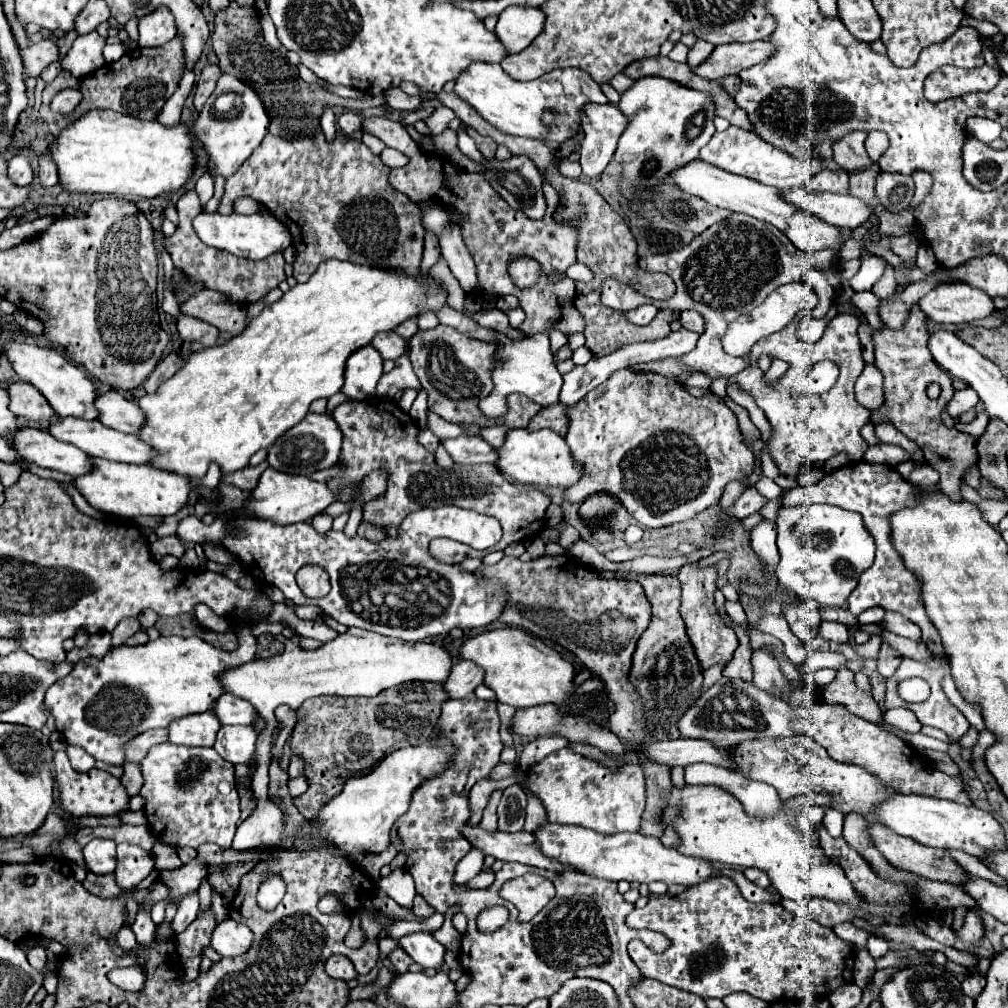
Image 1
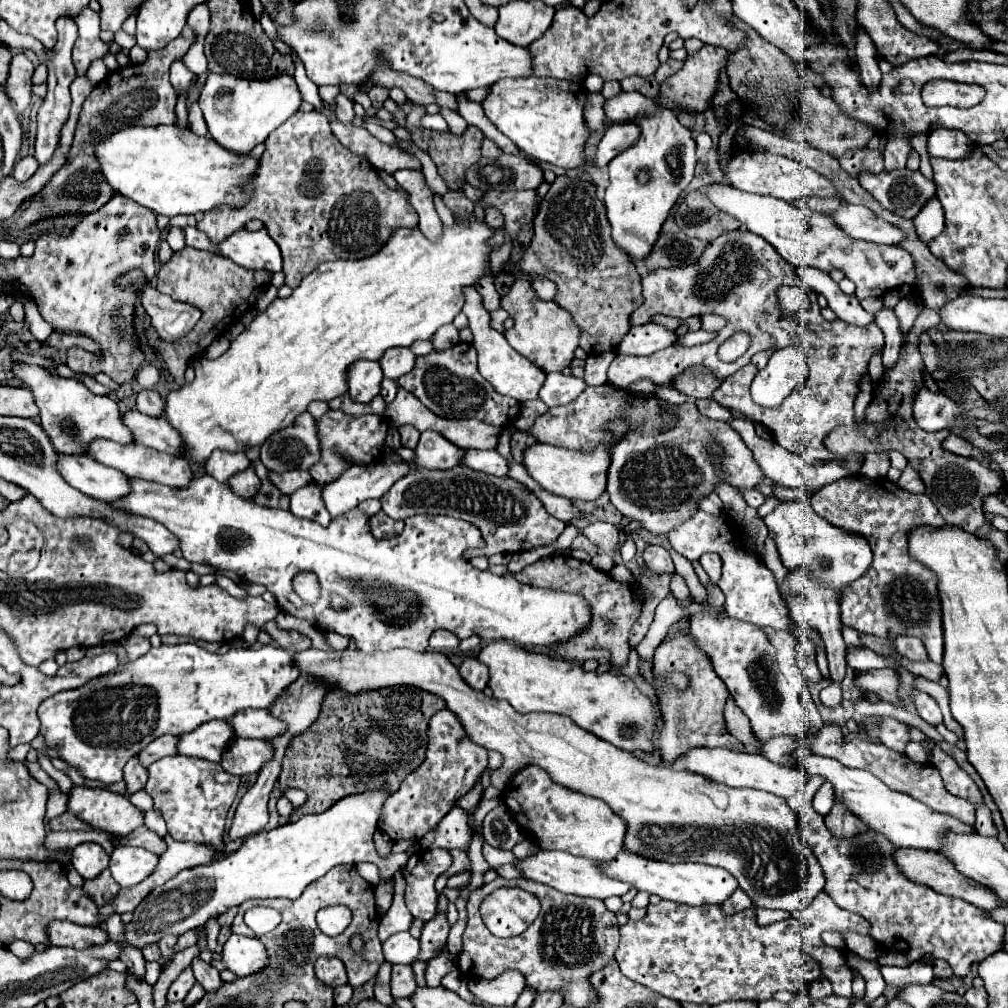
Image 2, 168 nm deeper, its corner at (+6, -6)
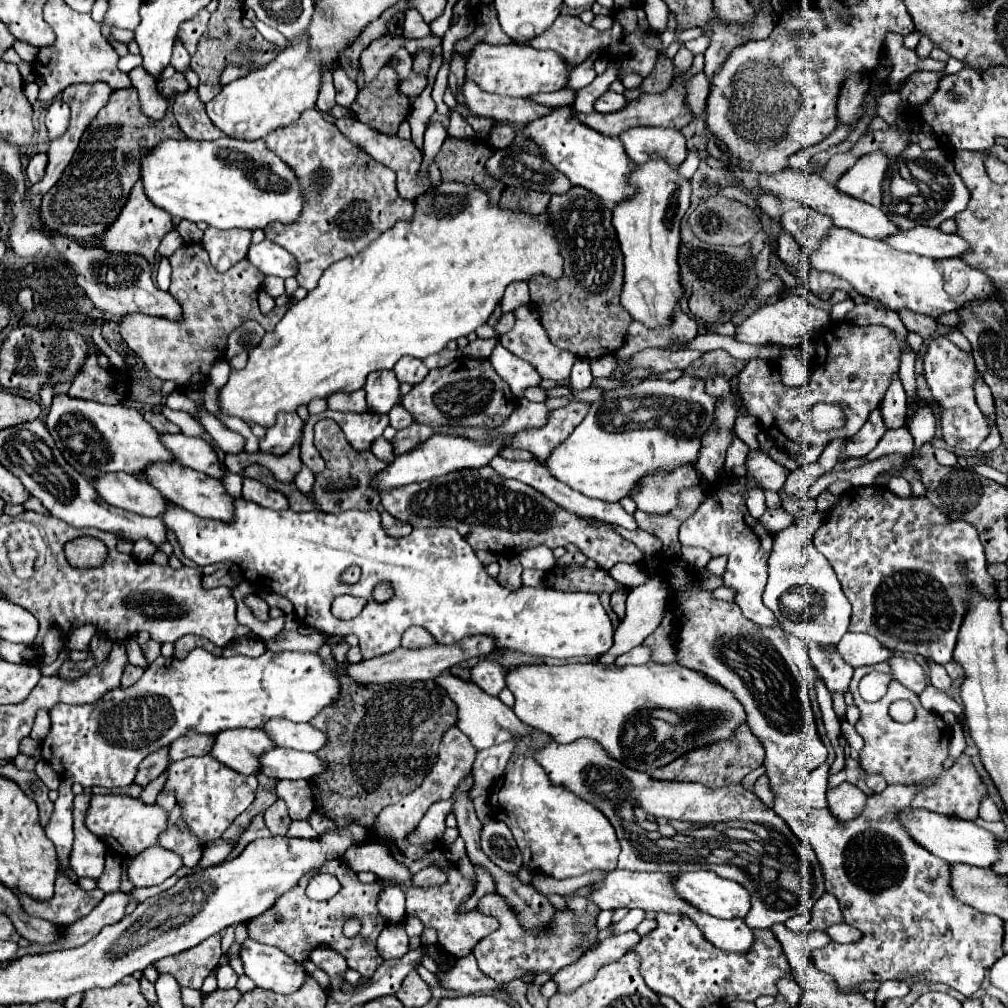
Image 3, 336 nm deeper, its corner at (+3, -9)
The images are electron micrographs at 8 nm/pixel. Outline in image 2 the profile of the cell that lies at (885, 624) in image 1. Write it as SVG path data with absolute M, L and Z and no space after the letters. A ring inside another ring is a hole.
M897 637L895 639L897 643L897 649L903 657L911 659L911 661L927 661L927 651L925 647L921 645L921 641L917 641L915 637Z

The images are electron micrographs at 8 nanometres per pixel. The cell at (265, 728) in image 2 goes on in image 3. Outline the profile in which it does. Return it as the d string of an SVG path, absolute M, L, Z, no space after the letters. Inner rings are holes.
M280 718L268 720L268 724L264 724L264 732L272 736L272 740L276 740L276 746L304 752L316 752L326 742L326 736L320 730L312 728L310 724L296 724Z

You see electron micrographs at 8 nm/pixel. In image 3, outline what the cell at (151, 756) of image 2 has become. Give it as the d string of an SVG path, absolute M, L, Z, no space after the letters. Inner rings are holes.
M186 732L184 736L180 736L180 740L174 740L168 748L168 758L170 762L176 760L184 760L190 756L204 756L210 752L214 738L212 736L204 736L204 734L196 734L196 732Z

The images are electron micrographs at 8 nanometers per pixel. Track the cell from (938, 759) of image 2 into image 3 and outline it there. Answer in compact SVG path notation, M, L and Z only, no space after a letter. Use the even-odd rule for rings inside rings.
M984 796L982 802L980 802L980 812L978 812L978 816L980 816L982 820L986 820L986 822L998 822L998 820L1000 820L1000 810L996 808L996 804L994 804L988 796Z

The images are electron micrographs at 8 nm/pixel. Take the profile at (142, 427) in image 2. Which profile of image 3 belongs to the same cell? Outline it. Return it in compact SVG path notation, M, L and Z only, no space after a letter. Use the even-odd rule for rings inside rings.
M160 434L160 442L166 444L172 456L176 456L176 462L182 466L194 468L212 478L222 478L218 454L206 440L190 438L184 434Z

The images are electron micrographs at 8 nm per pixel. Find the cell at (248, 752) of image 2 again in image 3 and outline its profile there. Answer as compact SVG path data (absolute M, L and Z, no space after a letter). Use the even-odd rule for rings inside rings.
M272 748L260 756L260 772L278 780L308 780L324 768L326 764L318 756L290 748Z

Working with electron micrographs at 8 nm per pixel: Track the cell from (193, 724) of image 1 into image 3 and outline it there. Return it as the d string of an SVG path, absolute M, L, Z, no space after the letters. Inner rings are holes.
M232 728L232 732L220 732L220 736L216 736L216 744L212 744L210 756L224 766L248 776L258 772L258 756L270 748L274 748L274 742L264 736L262 730Z

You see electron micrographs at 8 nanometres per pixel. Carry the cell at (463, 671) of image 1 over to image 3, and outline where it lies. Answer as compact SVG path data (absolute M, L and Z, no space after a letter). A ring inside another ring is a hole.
M480 660L476 666L470 668L472 682L478 684L486 694L498 696L504 688L504 674L506 670L494 660Z

